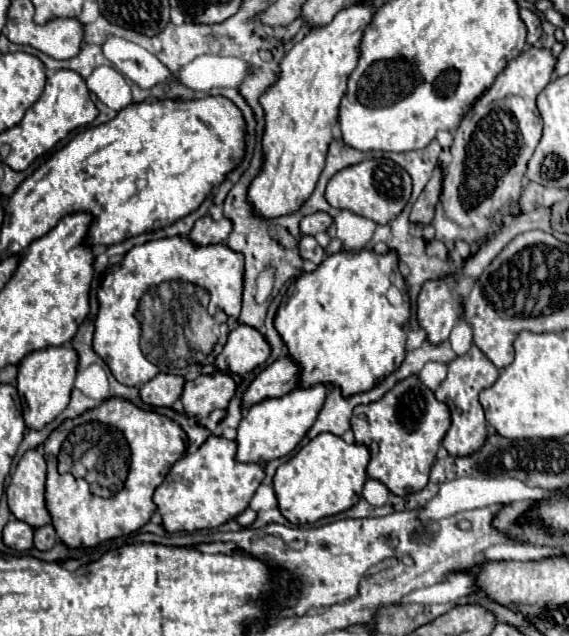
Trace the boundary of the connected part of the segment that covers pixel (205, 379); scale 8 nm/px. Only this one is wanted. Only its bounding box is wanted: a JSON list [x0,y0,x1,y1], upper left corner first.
[181,372,235,418]

